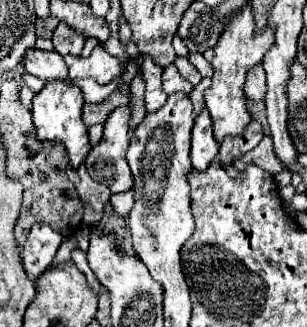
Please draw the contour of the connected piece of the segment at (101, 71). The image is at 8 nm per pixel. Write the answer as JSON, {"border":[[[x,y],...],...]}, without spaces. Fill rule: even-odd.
{"border":[[[101,43],[89,57],[67,55],[65,63],[69,65],[69,79],[93,77],[99,85],[107,85],[109,81],[113,81],[113,77],[119,77],[127,65],[123,59],[109,55]]]}

